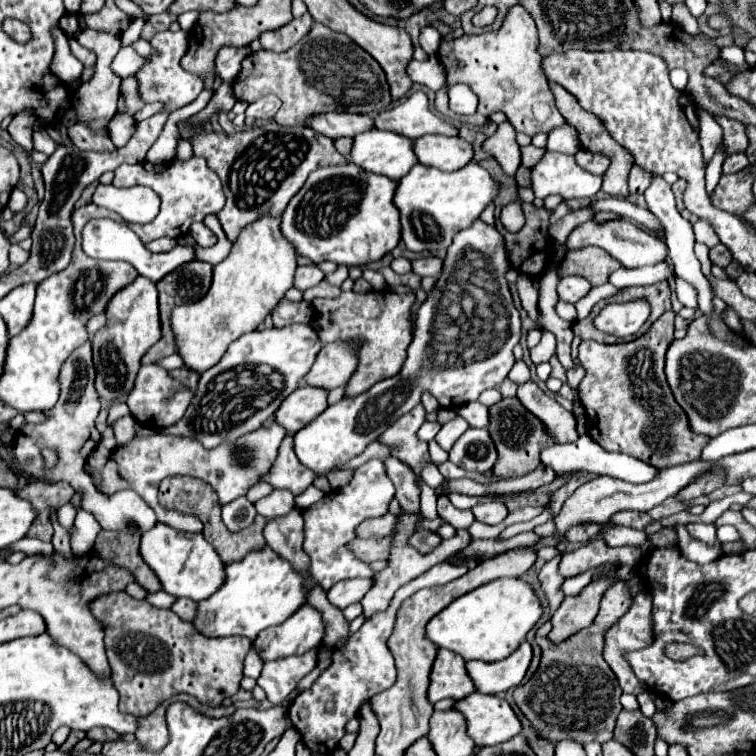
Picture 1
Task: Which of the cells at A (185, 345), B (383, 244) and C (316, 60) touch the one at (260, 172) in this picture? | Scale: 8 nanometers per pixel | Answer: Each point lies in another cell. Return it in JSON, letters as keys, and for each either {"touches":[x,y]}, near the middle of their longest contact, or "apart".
{"A":{"touches":[254,221]},"B":{"touches":[307,178]},"C":{"touches":[288,125]}}

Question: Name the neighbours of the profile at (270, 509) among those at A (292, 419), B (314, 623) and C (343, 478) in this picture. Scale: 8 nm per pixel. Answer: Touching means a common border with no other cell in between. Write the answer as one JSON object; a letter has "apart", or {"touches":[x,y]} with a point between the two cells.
{"A":"apart","B":"apart","C":"apart"}

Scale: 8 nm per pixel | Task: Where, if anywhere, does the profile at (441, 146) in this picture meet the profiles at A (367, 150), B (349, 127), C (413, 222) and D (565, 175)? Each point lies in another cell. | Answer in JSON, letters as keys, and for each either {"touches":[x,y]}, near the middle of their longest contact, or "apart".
{"A":{"touches":[415,152]},"B":"apart","C":{"touches":[442,169]},"D":"apart"}

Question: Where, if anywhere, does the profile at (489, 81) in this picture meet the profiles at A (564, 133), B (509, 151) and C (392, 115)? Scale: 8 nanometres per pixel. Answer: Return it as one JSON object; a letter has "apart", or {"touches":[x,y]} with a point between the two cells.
{"A":{"touches":[556,127]},"B":{"touches":[512,126]},"C":{"touches":[447,118]}}

